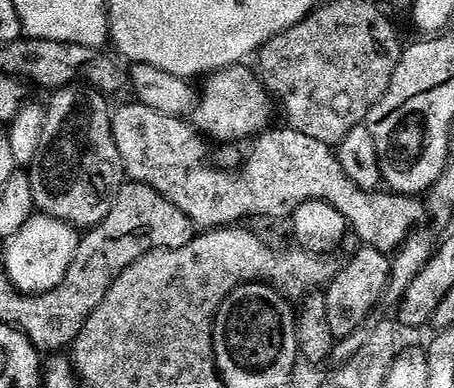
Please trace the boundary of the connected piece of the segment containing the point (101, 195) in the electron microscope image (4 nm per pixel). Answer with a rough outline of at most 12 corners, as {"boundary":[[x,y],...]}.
{"boundary":[[52,91],[28,171],[40,213],[92,228],[127,181],[110,99]]}

